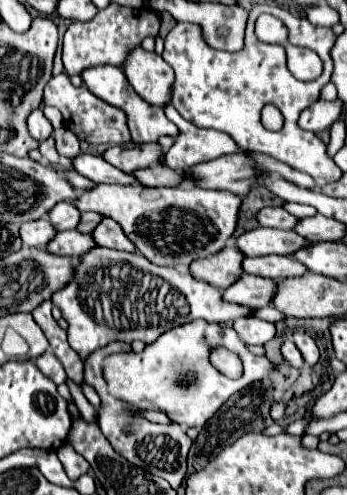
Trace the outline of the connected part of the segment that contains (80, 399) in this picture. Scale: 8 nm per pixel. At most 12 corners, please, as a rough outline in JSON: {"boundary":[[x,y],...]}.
{"boundary":[[72,380],[71,396],[87,422],[97,421],[97,411],[84,396],[81,387]]}

